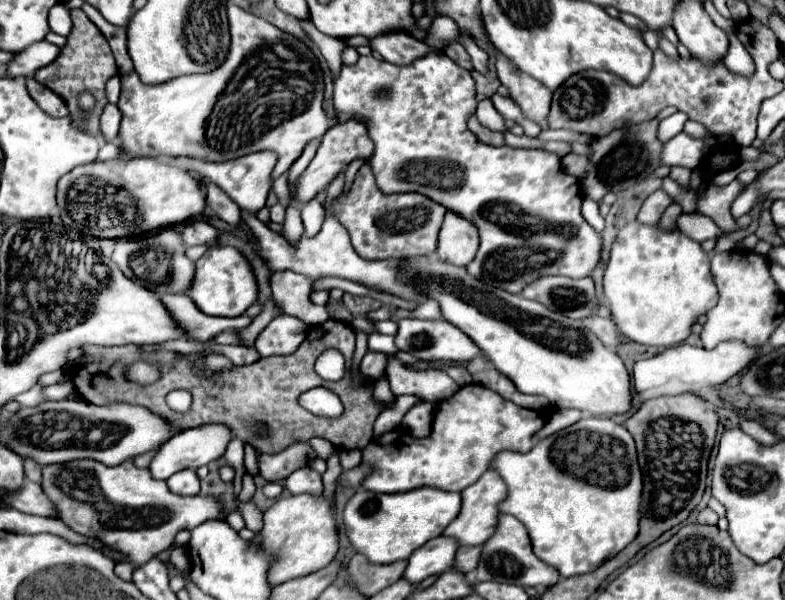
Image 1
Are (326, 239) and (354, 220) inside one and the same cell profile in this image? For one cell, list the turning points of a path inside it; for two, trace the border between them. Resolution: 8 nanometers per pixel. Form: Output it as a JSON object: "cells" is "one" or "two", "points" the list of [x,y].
{"cells":"two","points":[[344,193],[332,205],[332,211],[336,213],[341,224],[349,231],[355,252],[361,258],[370,261],[399,260]]}

